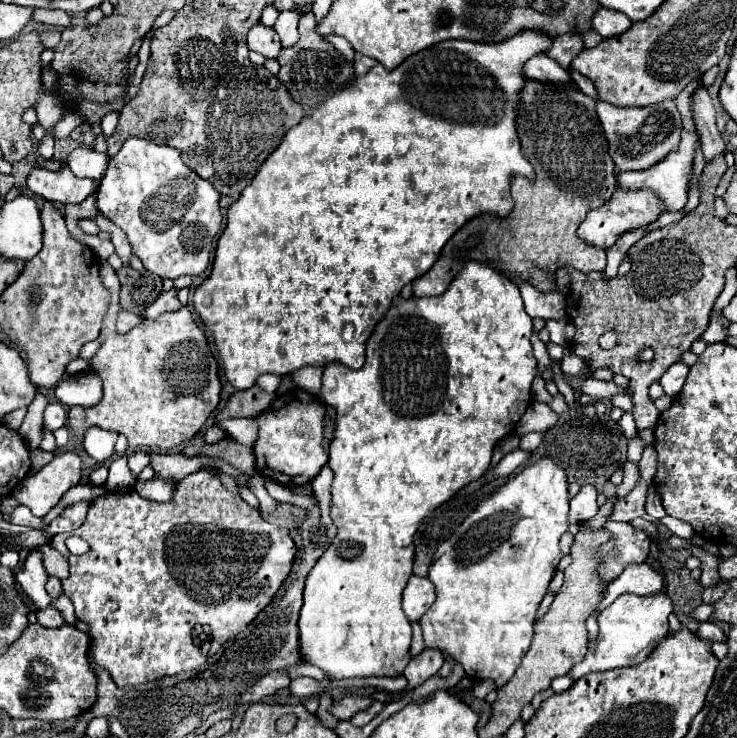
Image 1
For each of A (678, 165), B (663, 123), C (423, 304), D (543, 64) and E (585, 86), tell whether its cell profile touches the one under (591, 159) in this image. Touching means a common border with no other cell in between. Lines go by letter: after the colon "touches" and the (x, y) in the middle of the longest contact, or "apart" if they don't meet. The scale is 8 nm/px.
A: touches (616, 180)
B: touches (605, 137)
C: touches (450, 282)
D: touches (548, 81)
E: touches (581, 90)

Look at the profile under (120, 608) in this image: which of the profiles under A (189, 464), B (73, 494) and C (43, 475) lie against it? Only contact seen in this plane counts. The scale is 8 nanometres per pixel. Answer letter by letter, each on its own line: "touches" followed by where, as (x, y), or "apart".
A: touches (195, 471)
B: touches (99, 496)
C: apart

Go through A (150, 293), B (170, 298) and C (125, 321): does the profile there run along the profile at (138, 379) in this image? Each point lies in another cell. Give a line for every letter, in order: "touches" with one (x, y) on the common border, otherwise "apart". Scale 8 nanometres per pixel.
A: touches (119, 289)
B: touches (162, 314)
C: touches (129, 329)

